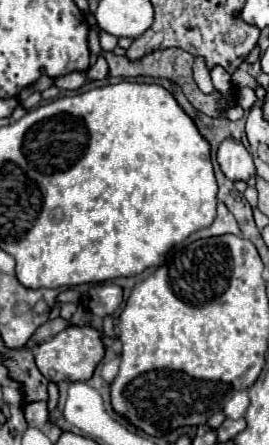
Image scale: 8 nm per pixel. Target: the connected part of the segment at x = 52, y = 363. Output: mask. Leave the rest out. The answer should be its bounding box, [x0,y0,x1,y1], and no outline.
[34,327,104,381]

